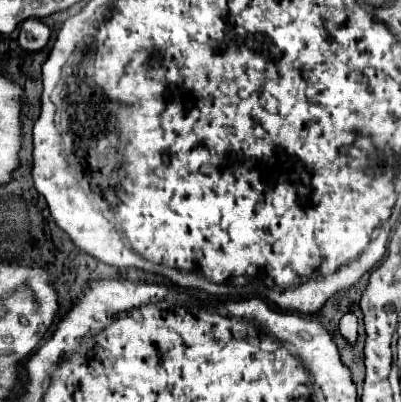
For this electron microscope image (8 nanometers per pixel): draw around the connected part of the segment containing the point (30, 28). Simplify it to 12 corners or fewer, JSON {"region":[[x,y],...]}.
{"region":[[26,19],[18,43],[34,53],[46,47],[50,29],[38,19]]}

